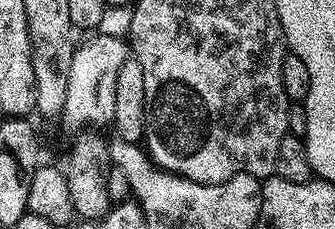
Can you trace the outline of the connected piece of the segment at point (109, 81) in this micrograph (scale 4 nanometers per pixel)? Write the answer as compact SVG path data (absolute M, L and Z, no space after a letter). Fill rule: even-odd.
M94 34L89 38L86 38L86 41L79 43L74 49L74 57L72 58L72 70L68 70L68 94L66 95L66 110L65 115L67 117L71 116L72 119L78 123L78 126L102 126L105 122L113 121L114 111L116 110L116 73L120 70L120 66L124 66L124 62L128 59L128 44L125 39L122 40L118 36L98 36L102 34Z

